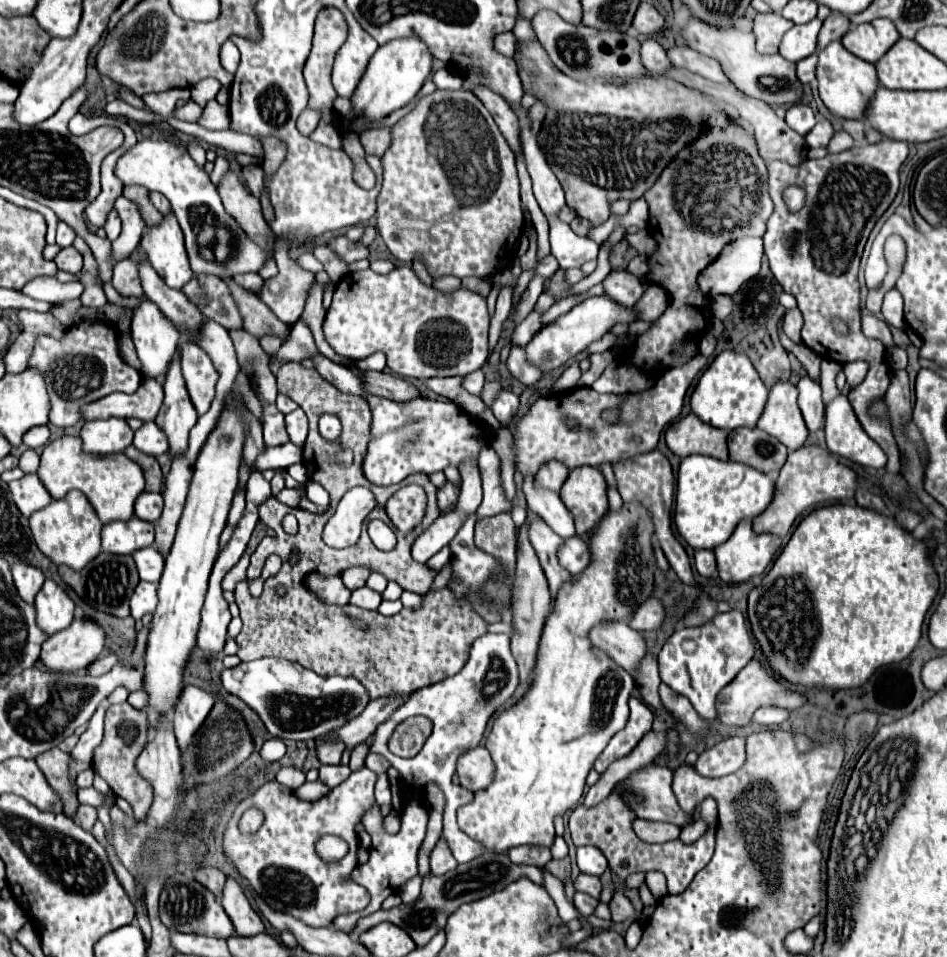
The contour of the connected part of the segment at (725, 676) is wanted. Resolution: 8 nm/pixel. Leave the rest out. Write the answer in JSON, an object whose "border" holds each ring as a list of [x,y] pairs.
{"border":[[[731,610],[725,614],[715,614],[713,620],[709,620],[707,624],[695,628],[685,626],[681,630],[675,630],[657,656],[659,674],[667,686],[691,700],[693,708],[699,712],[701,718],[715,720],[717,692],[737,676],[737,672],[753,658],[753,654],[755,642],[749,634],[745,616],[737,610]]]}

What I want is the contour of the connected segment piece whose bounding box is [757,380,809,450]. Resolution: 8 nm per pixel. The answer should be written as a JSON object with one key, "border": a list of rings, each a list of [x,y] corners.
{"border":[[[777,382],[771,392],[767,406],[757,422],[757,428],[779,438],[789,450],[797,450],[807,440],[807,426],[803,422],[801,410],[797,406],[797,388],[795,384]]]}

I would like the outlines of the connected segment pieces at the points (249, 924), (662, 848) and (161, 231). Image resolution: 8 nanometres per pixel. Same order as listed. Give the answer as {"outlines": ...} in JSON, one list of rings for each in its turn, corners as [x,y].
{"outlines":[[[[227,878],[223,890],[223,908],[239,936],[255,936],[265,932],[261,916],[251,908],[249,900],[243,894],[243,888],[233,878]]],[[[613,794],[595,808],[577,806],[569,816],[569,832],[571,832],[575,846],[587,846],[587,844],[597,846],[605,854],[609,868],[615,870],[621,878],[627,878],[633,872],[657,870],[665,874],[669,882],[669,894],[681,894],[695,878],[695,872],[703,870],[709,864],[713,856],[713,848],[715,848],[715,832],[707,830],[693,844],[683,844],[681,840],[663,842],[663,844],[647,844],[639,840],[637,834],[633,832],[631,828],[633,820],[635,820],[635,814],[623,804],[619,796]]],[[[169,214],[161,224],[151,228],[151,232],[147,230],[145,234],[147,236],[143,236],[143,250],[149,258],[149,264],[169,288],[181,290],[193,278],[193,272],[177,218]]]]}

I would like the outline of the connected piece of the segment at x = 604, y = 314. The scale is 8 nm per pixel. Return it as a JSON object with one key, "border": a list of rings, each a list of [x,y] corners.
{"border":[[[609,296],[589,298],[589,300],[581,302],[581,304],[577,304],[567,314],[559,316],[555,322],[543,326],[535,334],[535,338],[527,344],[527,358],[537,368],[541,368],[543,372],[549,372],[553,368],[559,368],[561,364],[565,364],[573,356],[577,356],[579,352],[587,350],[589,344],[601,340],[607,332],[611,332],[613,326],[617,326],[617,324],[627,324],[629,326],[635,320],[639,320],[639,314],[637,314],[635,308],[623,308],[621,304],[615,304],[615,300],[611,300]]]}

